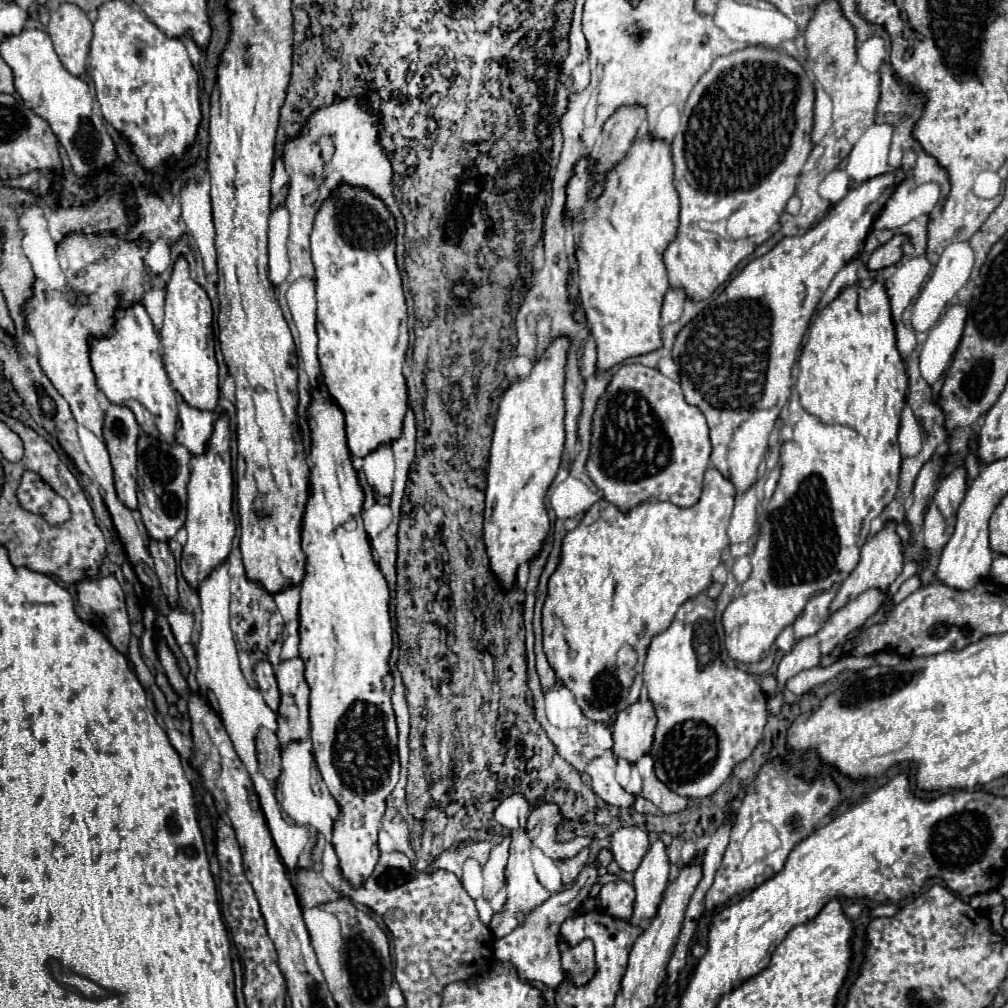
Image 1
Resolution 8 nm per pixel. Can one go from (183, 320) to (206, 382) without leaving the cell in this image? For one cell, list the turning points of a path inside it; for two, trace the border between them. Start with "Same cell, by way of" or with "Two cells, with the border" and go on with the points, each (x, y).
Same cell, by way of (206, 381)

